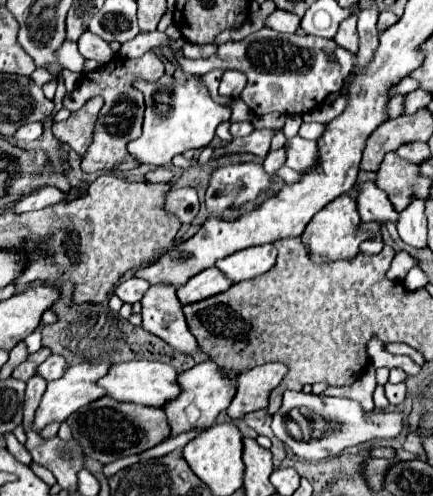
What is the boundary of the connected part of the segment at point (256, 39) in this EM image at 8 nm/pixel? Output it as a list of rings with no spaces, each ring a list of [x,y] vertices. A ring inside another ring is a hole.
[[[263,27],[257,33],[247,35],[243,41],[225,43],[209,59],[179,59],[179,65],[189,75],[205,75],[209,71],[235,69],[247,75],[247,87],[241,99],[247,103],[251,113],[283,113],[303,115],[319,107],[331,93],[341,91],[345,77],[353,67],[353,55],[337,47],[331,39],[315,35],[287,35]]]

